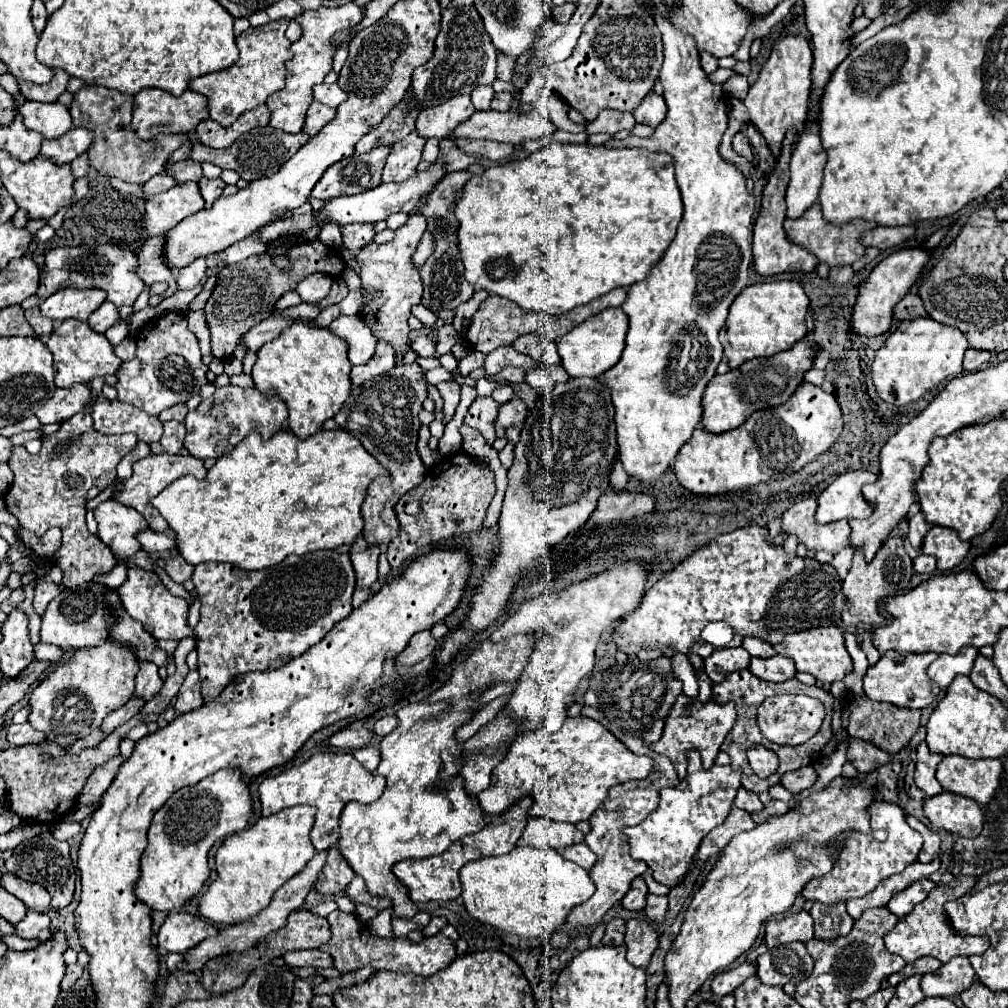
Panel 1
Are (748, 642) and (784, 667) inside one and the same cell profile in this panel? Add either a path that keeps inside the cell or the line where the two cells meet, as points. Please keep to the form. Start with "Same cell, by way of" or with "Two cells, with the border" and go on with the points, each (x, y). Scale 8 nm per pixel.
Two cells, with the border (752, 656), (768, 659), (769, 657), (772, 657), (776, 654)

